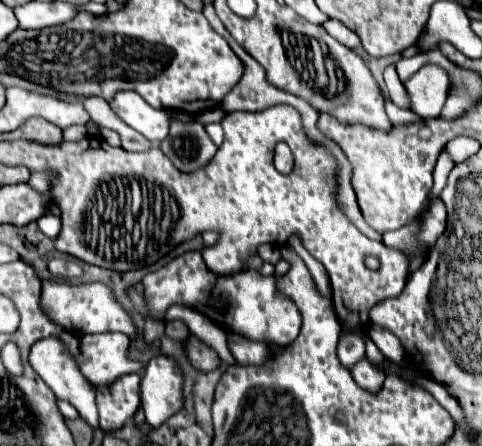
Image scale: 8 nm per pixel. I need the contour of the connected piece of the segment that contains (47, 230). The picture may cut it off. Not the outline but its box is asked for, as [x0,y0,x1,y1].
[37,214,61,238]

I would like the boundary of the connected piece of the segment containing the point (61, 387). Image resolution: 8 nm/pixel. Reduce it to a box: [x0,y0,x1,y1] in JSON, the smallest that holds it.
[29,338,99,428]

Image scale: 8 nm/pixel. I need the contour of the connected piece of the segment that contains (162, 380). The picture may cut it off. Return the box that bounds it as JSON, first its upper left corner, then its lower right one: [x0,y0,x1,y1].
[141,356,183,428]

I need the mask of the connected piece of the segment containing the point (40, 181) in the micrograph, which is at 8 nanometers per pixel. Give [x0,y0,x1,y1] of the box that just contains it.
[28,172,51,193]

